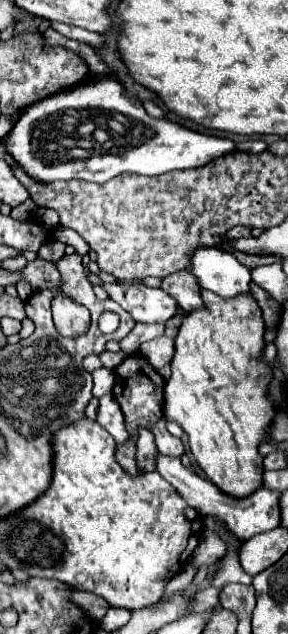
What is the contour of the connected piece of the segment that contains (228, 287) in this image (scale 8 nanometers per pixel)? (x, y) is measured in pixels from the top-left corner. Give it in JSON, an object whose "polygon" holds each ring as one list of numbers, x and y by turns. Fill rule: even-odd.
{"polygon":[[197,246,191,252,189,272,197,278,201,288,219,294,221,298,233,298,239,292,249,292,251,270,219,246]]}

